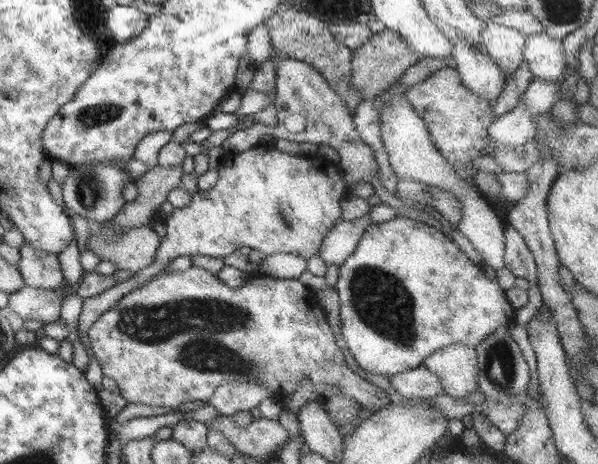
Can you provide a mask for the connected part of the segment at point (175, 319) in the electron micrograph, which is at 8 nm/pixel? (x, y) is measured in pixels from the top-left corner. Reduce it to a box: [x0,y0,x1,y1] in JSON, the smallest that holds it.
[87,256,391,412]

